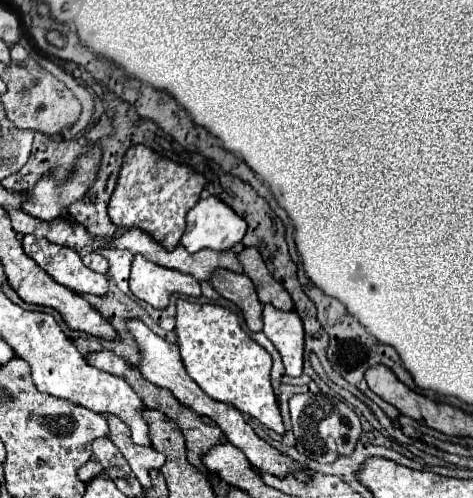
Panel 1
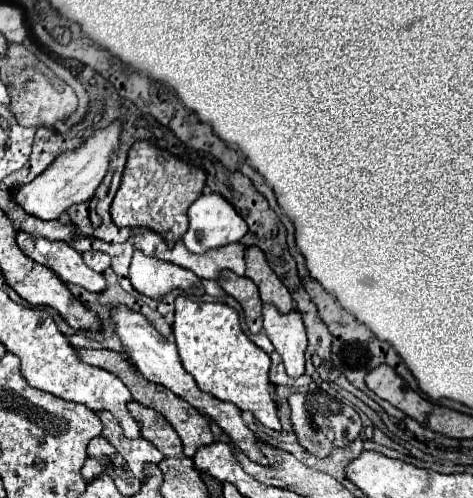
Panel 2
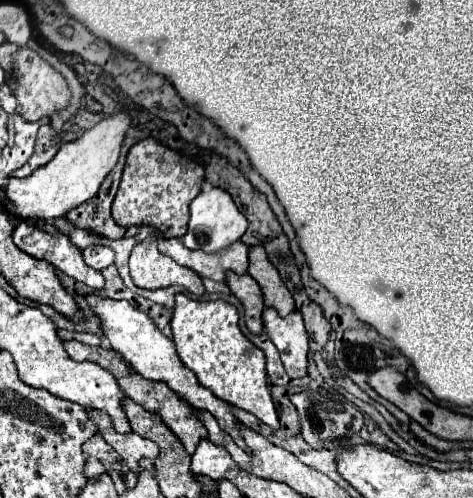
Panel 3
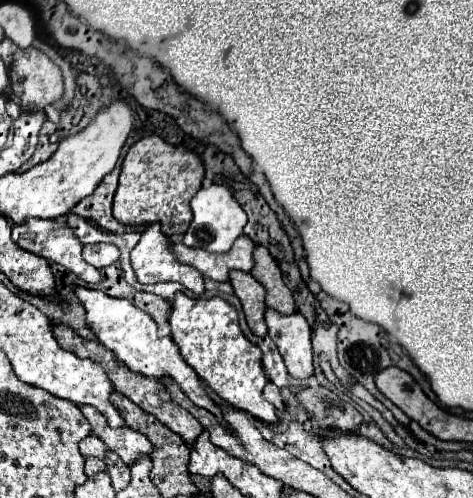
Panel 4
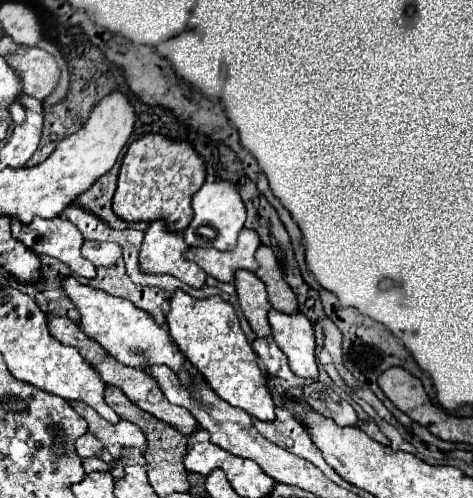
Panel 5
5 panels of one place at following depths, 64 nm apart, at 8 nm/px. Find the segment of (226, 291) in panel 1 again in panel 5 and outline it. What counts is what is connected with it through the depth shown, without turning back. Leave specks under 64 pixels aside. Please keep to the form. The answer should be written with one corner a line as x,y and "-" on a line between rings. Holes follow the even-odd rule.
236,270
236,280
234,280
240,308
244,316
248,318
252,330
256,336
270,336
270,324
268,324
268,310
272,308
268,304
268,294
264,282
250,270

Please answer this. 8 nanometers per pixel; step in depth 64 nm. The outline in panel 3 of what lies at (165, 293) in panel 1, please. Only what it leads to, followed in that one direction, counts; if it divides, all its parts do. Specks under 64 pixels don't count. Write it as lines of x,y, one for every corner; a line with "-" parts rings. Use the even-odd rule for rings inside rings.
158,232
134,246
130,254
130,276
138,288
164,288
180,284
194,296
204,294
202,278
194,270
176,264
170,256
158,250

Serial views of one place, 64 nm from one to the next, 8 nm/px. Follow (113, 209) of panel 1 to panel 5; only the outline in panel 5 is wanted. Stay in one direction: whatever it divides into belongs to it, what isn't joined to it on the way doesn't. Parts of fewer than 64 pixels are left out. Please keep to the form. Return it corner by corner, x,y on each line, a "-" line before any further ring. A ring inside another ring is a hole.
146,134
126,150
114,194
114,212
128,222
152,222
162,218
168,230
182,232
192,222
194,212
190,202
204,180
206,162
188,142
170,140
162,134

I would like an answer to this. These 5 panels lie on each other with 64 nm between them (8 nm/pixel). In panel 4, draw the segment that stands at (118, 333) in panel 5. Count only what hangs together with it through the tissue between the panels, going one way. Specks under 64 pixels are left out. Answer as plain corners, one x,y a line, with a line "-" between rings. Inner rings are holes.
84,286
72,288
72,290
74,290
76,298
80,300
80,304
86,310
86,324
88,324
88,328
96,334
96,338
98,338
100,344
104,344
108,350
114,352
114,356
120,362
124,362
130,370
140,372
144,376
152,376
152,378
170,376
170,378
174,378
180,384
180,388
184,390
184,394
196,406
212,410
212,414
216,418
220,418
220,422
222,422
220,408
208,396
208,392
200,384
196,372
186,364
186,360
178,352
176,342
170,336
158,336
158,326
156,326
156,322
152,320
150,314
146,314
140,308
136,308
130,300
112,298
112,296
104,294
102,290
92,290
92,288
84,288

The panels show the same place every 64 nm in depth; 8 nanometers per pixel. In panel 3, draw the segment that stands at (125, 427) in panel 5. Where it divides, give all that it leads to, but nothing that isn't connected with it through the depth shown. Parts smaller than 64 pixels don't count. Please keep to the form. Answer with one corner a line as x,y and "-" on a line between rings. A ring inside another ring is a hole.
88,410
88,418
98,426
98,434
122,456
122,460
128,464
132,472
138,472
138,460
150,458
156,460
158,446
152,440
146,440
134,432
120,434
112,428
110,416
100,410

